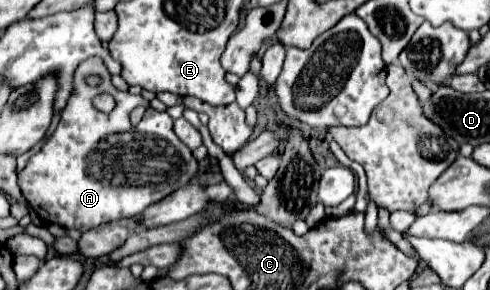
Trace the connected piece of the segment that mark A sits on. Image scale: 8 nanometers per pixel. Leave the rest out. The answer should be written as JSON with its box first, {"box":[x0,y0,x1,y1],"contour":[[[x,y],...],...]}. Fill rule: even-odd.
{"box":[19,57,199,231],"contour":[[[89,57],[75,69],[73,93],[61,111],[53,137],[19,173],[19,187],[25,201],[45,223],[89,231],[101,223],[137,217],[145,207],[185,187],[197,175],[199,163],[191,149],[173,133],[173,119],[167,113],[147,105],[141,123],[131,125],[129,113],[143,103],[145,99],[141,95],[113,87],[111,73],[99,57]],[[89,73],[101,75],[103,81],[99,87],[85,83]],[[97,93],[111,93],[117,107],[111,113],[101,113],[93,105]]]}

